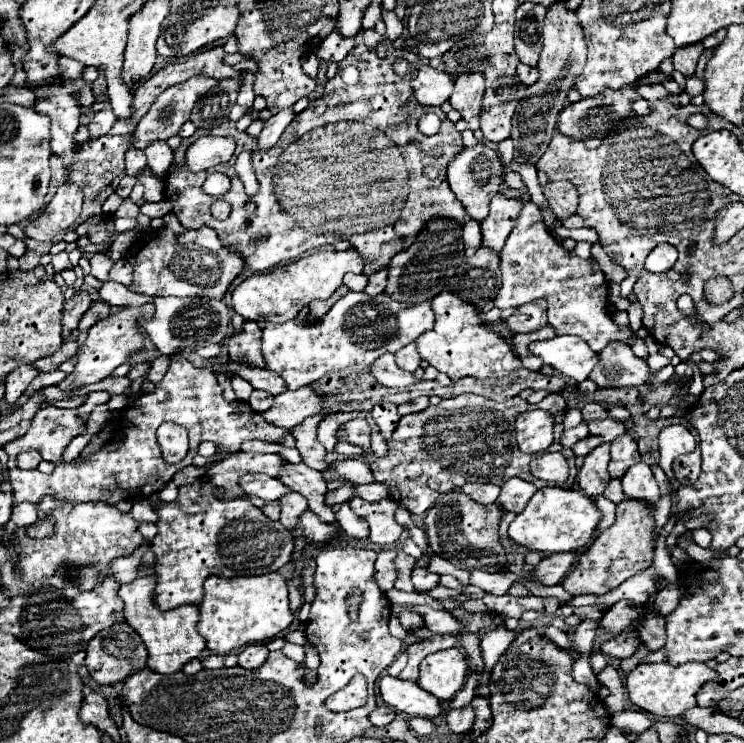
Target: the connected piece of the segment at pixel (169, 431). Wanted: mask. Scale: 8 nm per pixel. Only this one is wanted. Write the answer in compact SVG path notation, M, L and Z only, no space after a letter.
M162 424L158 428L158 444L162 458L168 464L176 464L188 454L188 432L176 424Z

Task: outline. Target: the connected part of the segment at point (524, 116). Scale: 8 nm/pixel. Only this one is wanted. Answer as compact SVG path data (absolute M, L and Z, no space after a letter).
M554 4L554 8L548 10L544 20L544 50L538 62L540 78L536 84L526 88L524 98L520 100L514 116L512 116L512 132L510 138L514 142L514 162L530 162L536 164L546 152L546 146L550 144L558 114L566 106L566 96L570 88L574 86L574 78L582 72L586 64L586 40L582 36L582 28L576 24L576 12L570 12L566 4Z

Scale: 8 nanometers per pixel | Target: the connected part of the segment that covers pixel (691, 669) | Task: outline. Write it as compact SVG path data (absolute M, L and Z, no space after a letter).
M668 662L640 664L628 674L626 690L628 690L628 698L632 700L632 704L636 704L640 710L670 718L670 716L682 716L686 710L694 708L696 692L700 690L700 686L716 676L718 674L712 668L700 662L686 662L680 666L672 666Z

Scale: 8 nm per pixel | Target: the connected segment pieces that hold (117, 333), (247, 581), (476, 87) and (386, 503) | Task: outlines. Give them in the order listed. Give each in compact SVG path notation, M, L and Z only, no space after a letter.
M146 304L146 308L120 308L116 314L110 314L106 320L100 320L98 324L94 324L88 330L86 342L76 352L74 370L58 384L58 388L62 392L74 392L86 384L94 384L94 382L108 378L120 364L126 362L126 358L130 354L134 354L142 348L144 334L138 332L138 320L142 316L150 316L150 312L154 312L154 308L150 308L150 304Z
M280 574L266 576L210 576L204 582L204 600L200 604L198 632L204 636L208 650L228 654L240 646L272 640L294 620L288 602L288 588Z
M466 74L466 76L456 78L450 104L454 110L462 114L462 120L466 120L472 132L480 128L482 96L484 96L484 76L482 74Z
M352 498L350 500L350 508L356 510L356 514L362 516L370 524L370 540L374 544L390 546L404 532L404 528L394 520L394 510L398 506L390 498L374 502L374 504L370 504L366 500Z

